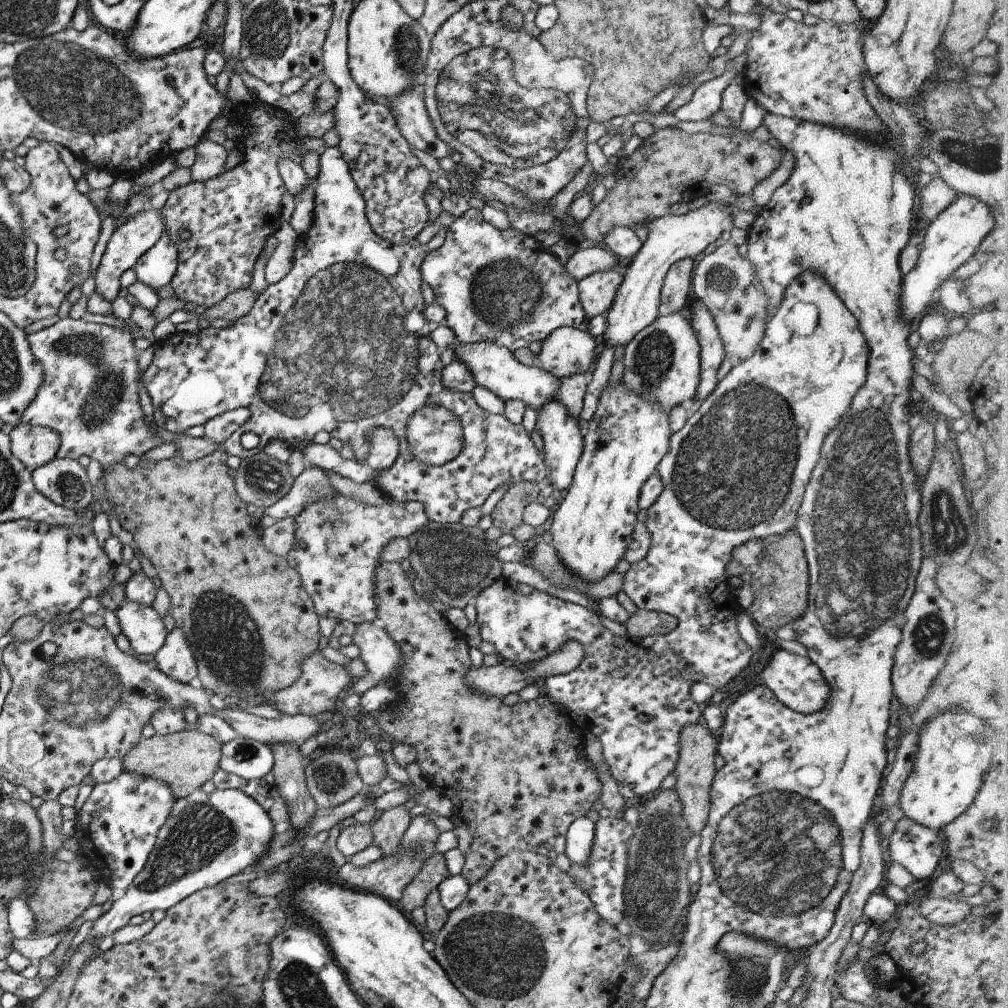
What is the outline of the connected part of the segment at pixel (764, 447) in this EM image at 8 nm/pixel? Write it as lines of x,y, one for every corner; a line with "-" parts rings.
803,271
795,276
785,288
782,299
765,324
764,335
756,351
748,359
732,366
725,377
717,382
716,387
703,399
699,408
686,418
683,427
669,435
668,451
657,463
655,472
661,479
662,491
657,500
654,500
654,503
646,510
647,519
644,525
651,535
651,544
646,555
640,561
631,563
629,569
623,574
621,591
633,601
637,609
660,610
674,616
677,626
671,632
665,635
643,637
642,639
629,638
628,636
616,637
600,624
598,616
591,609
552,597
525,583
519,583
510,578
507,580
502,576
494,580
493,584
484,588
474,598
473,605
476,610
479,634
482,640
486,640
495,647
495,653
500,654
503,660
517,662
517,664
523,664
530,660
537,662
541,657
556,651
564,642
571,640
581,644
584,657
579,666
564,675
555,675
544,679
541,693
545,694
551,702
564,706
575,718
586,719
586,725
583,729
589,730
602,744
603,760
611,778
629,795
643,799
648,796
647,794
655,792
660,786
662,778
674,770
678,759
680,730
685,725
697,723
697,718
701,716
697,709
697,703
694,703
689,696
689,686
694,682
705,682
716,690
726,682
733,680
749,664
754,649
750,648
739,637
735,628
735,619
741,609
737,606
734,590
727,582
728,577
724,575
724,566
732,560
730,555
732,548
747,542
749,539
768,541
794,526
797,507
800,505
805,485
815,463
819,460
821,443
831,428
846,414
845,410
847,410
853,394
857,392
857,388
865,380
867,352
869,349
865,346
863,334
857,328
857,321
852,314
849,314
830,284
826,283
826,280
822,279
822,276
815,271

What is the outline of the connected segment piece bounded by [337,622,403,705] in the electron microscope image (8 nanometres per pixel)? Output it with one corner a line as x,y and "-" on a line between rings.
374,622
355,626
355,631
350,635
351,642
359,649
358,657
365,665
366,676
354,680
349,688
339,692
339,705
352,694
361,696
371,687
393,680
402,667
399,647
381,627

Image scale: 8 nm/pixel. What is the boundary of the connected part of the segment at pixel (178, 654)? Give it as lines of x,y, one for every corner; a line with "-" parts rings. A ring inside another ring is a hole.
179,627
166,634
163,646
153,655
156,668
165,676
188,684
196,676
196,662

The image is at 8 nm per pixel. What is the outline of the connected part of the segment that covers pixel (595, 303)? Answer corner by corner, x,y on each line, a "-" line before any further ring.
613,268
594,272
578,281
578,299
586,314
586,320
605,314
608,306
611,306
621,279
621,271

